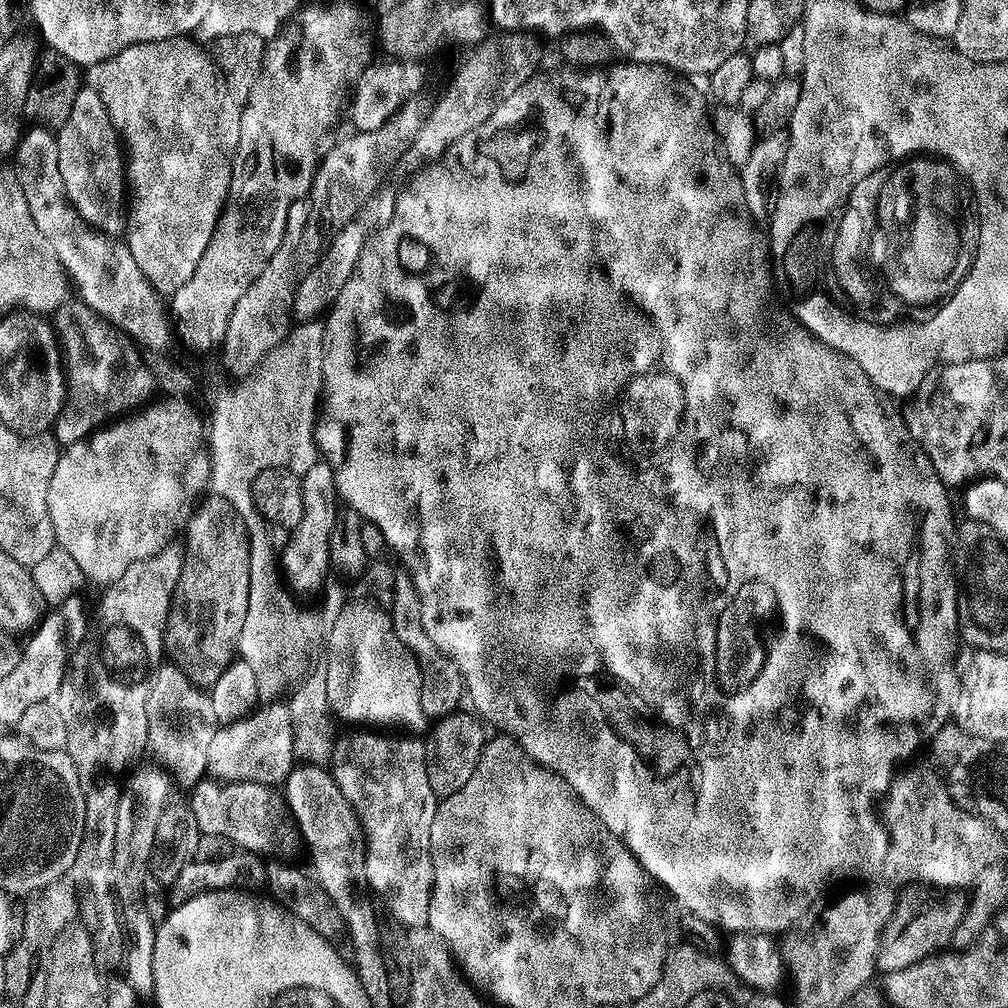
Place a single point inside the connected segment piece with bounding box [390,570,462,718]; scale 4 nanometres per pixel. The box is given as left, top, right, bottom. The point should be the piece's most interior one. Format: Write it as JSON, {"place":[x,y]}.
{"place":[441,684]}

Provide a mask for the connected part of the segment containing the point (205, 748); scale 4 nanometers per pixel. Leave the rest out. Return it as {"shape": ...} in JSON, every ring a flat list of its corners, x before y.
{"shape":[[171,662,161,663,159,666,153,667,149,678,148,678,148,693,146,694,146,722,148,723,148,743,147,747,152,748,153,752,162,760,165,769,170,771,171,777,175,780,177,785,185,784,185,786,191,786,194,784,199,784,201,780,205,779,206,773,208,771,208,759,206,758,206,753,210,751,210,742,214,738,216,729,218,727,218,722,214,718,214,709,210,707,210,698,208,697,208,692,205,689,200,688,196,684,190,682,190,678,186,678,186,674,181,668,176,667,175,664]]}

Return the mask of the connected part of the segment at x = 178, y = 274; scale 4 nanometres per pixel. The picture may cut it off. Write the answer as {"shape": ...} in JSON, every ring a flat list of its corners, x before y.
{"shape":[[175,36,169,40,159,40,158,42,142,42,134,46,126,46,117,56,91,65,86,72,87,83,95,87,96,93,100,95,104,105,108,107,112,124,126,149,128,159,126,184,130,189,130,203,126,208,126,243,128,249,130,254,134,254,134,262,138,262,138,270,142,270,142,274,146,274,150,286,154,286,154,290,161,294,170,294,174,290,178,290,178,286,182,286,190,278,190,274,194,274,194,266,198,266,198,258,205,252,206,242,210,242,218,218,224,211,224,200,228,196,228,187,232,177,233,157,230,155,229,149,228,152,224,149,223,136,224,132,232,134,237,131,238,108,237,105,232,105,233,97,230,95,228,85,224,82,224,77,220,74,220,69,216,66,215,59,209,53,207,56,199,47,203,48,195,39,188,36]]}

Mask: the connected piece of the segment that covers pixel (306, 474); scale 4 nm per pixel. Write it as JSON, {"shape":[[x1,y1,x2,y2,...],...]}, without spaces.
{"shape":[[320,458,314,466,303,469,300,485,302,486,302,522,298,522,298,526,291,529,289,536,292,537,289,538,284,552,282,548,282,570,287,581,289,578,300,591,319,593,326,583,324,574,330,570,328,543,330,530,334,528,338,511,336,473,332,471,332,465,327,460]]}

